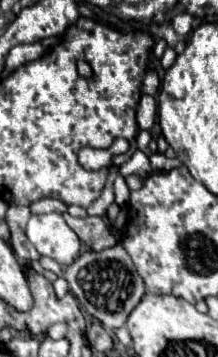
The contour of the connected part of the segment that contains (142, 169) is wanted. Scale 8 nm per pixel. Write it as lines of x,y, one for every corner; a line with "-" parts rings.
136,150
136,152
132,154
132,158
130,158
126,164
120,166
120,174
124,177
129,174
136,174
136,176
140,176
140,178
146,178
146,176
150,174
150,170
152,170
150,158
148,158
148,154
142,152
142,150

